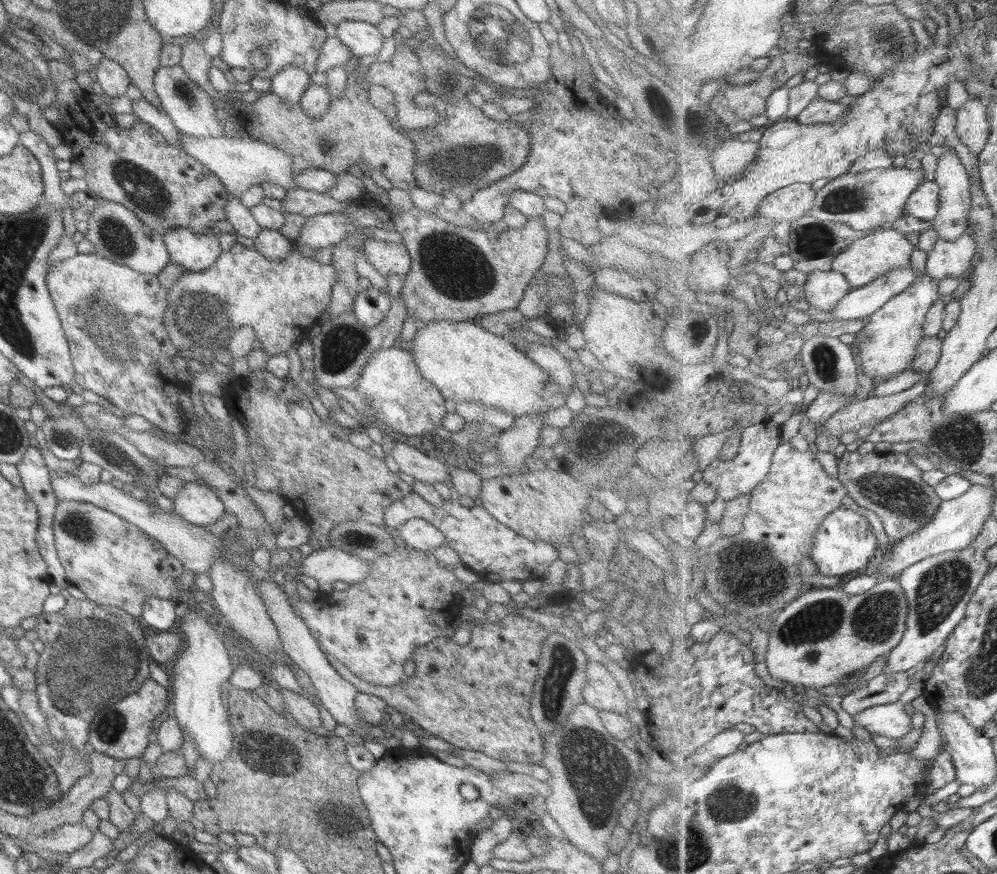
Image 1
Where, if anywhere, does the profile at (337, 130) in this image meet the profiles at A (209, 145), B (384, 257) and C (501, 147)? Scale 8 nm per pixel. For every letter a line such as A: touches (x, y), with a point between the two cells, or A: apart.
A: touches (274, 147)
B: apart
C: touches (395, 130)

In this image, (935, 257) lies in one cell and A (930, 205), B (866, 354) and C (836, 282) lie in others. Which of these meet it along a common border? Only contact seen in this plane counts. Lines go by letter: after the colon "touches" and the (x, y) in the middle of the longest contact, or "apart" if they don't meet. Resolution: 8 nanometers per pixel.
A: apart
B: touches (932, 276)
C: apart

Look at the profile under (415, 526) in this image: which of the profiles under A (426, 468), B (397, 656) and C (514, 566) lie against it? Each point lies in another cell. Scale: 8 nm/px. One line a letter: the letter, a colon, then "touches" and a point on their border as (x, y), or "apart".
A: apart
B: touches (417, 549)
C: touches (426, 521)

